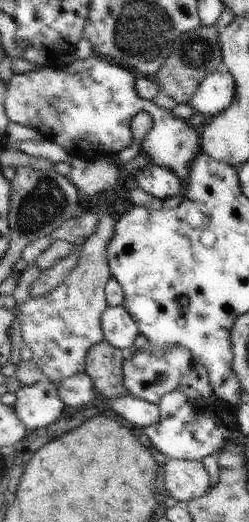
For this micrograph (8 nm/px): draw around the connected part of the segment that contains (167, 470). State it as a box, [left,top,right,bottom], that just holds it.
[163,457,210,503]

